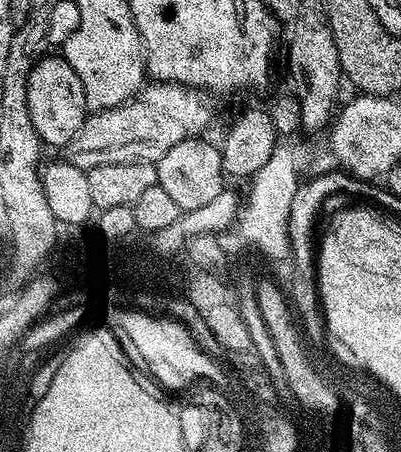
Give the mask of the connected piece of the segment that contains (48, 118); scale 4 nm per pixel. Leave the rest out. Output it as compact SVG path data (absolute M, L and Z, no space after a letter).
M42 55L27 78L27 111L31 114L31 123L35 126L35 134L39 134L42 145L49 144L57 150L64 149L75 134L79 134L79 126L83 126L87 115L83 82L79 82L79 74L71 70L64 55Z

